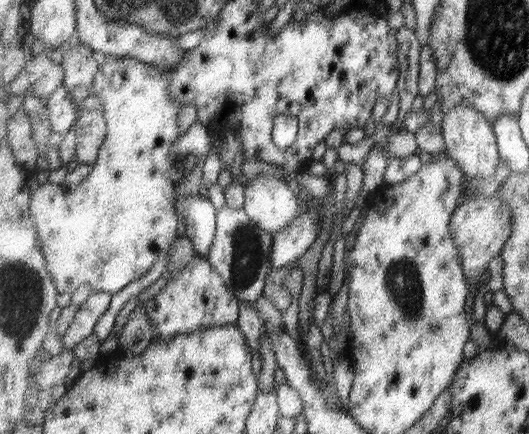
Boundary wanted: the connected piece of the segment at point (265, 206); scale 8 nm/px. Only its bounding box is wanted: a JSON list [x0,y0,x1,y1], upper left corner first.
[244,174,300,234]

